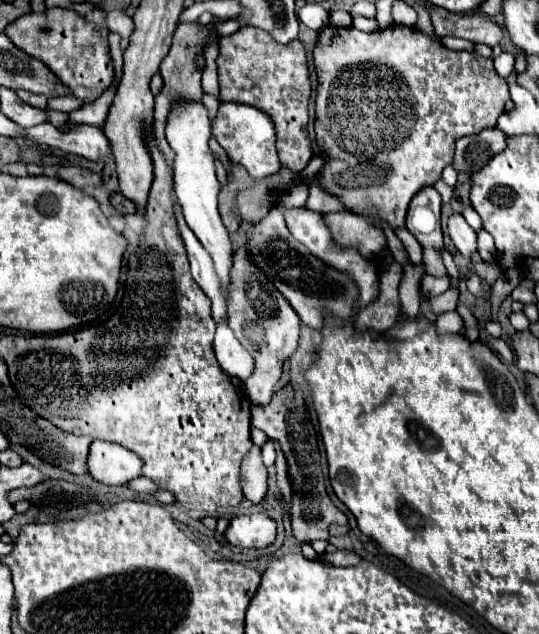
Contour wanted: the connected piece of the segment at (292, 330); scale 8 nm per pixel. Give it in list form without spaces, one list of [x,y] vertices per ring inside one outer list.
[[[239,248],[233,256],[233,268],[231,268],[231,288],[229,288],[229,326],[233,328],[237,340],[241,342],[241,346],[253,356],[255,360],[255,370],[253,374],[243,382],[245,390],[249,394],[249,398],[253,402],[257,402],[259,406],[267,406],[273,398],[273,388],[281,378],[281,368],[283,362],[295,352],[297,348],[297,340],[299,340],[299,326],[301,320],[295,314],[295,310],[289,306],[289,302],[285,302],[285,298],[273,288],[273,284],[267,278],[261,278],[261,272],[253,266],[253,262],[249,262],[245,248]]]

